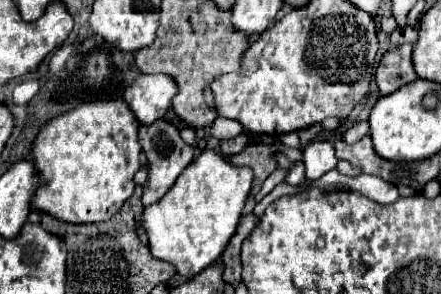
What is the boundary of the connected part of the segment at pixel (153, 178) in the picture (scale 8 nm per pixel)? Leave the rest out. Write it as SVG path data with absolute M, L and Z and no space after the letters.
M155 121L147 127L139 127L139 143L141 143L141 149L147 157L147 183L143 185L143 205L149 207L153 203L157 203L169 189L171 185L175 183L175 179L181 175L181 171L193 161L195 157L195 149L191 145L187 145L181 137L179 137L179 129L175 125L171 125L169 121Z

